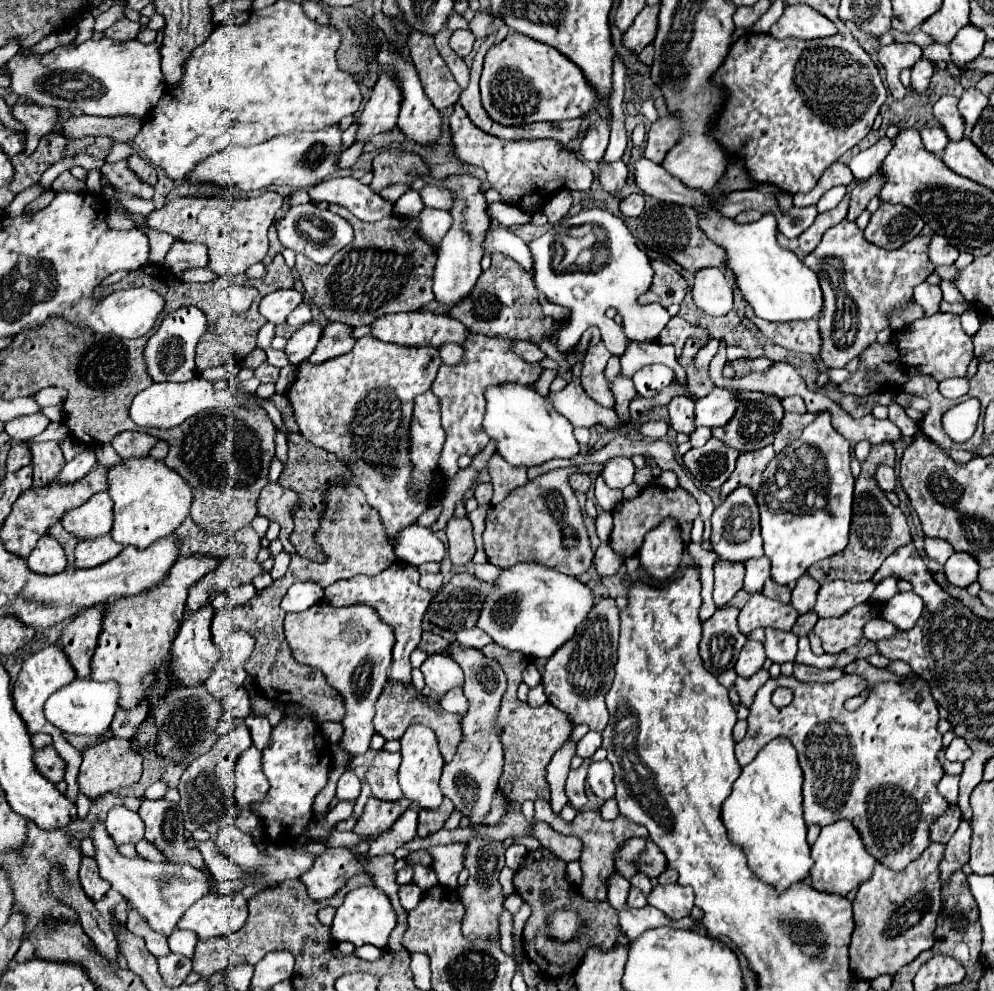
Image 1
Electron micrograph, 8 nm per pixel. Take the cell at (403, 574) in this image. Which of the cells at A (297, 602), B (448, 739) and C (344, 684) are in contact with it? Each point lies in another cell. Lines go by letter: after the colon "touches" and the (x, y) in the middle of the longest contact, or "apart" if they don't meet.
A: touches (323, 593)
B: touches (400, 682)
C: touches (380, 618)

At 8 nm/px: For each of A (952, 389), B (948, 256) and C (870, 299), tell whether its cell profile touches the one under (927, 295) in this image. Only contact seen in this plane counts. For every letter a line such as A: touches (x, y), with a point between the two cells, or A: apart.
A: apart
B: apart
C: touches (915, 287)

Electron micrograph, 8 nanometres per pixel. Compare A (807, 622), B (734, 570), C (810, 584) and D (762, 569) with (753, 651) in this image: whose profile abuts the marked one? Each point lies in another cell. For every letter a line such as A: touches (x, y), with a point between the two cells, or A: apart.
A: apart
B: apart
C: apart
D: apart

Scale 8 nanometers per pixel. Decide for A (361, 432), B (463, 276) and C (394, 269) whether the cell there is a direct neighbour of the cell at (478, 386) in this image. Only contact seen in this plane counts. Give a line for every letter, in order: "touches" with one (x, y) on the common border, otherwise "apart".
A: touches (435, 376)
B: apart
C: apart

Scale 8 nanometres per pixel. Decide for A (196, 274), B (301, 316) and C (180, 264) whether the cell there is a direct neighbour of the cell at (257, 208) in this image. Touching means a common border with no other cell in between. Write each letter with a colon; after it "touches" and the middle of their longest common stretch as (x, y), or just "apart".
A: touches (212, 271)
B: apart
C: touches (196, 242)

